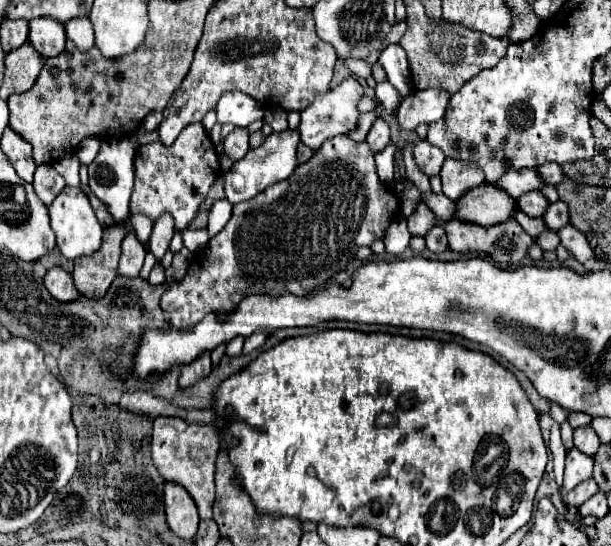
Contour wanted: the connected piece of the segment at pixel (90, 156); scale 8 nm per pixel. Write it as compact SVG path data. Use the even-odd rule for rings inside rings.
M93 137L93 139L83 139L83 141L81 141L81 147L77 149L77 157L79 157L81 163L89 165L89 163L95 159L97 151L99 151L99 139L97 139L97 137Z

